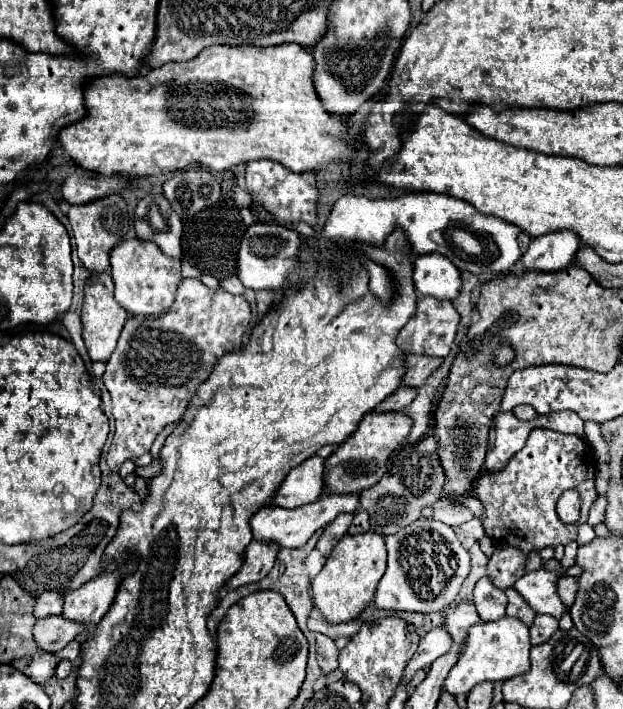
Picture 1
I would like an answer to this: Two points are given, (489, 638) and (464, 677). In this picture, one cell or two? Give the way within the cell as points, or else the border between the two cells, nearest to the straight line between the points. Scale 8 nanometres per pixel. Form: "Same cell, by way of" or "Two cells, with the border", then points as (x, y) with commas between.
Same cell, by way of (471, 663)

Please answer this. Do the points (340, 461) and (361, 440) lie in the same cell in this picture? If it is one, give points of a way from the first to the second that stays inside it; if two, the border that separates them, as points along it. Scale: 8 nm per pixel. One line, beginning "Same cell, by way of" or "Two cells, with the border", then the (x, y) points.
Same cell, by way of (360, 458)

